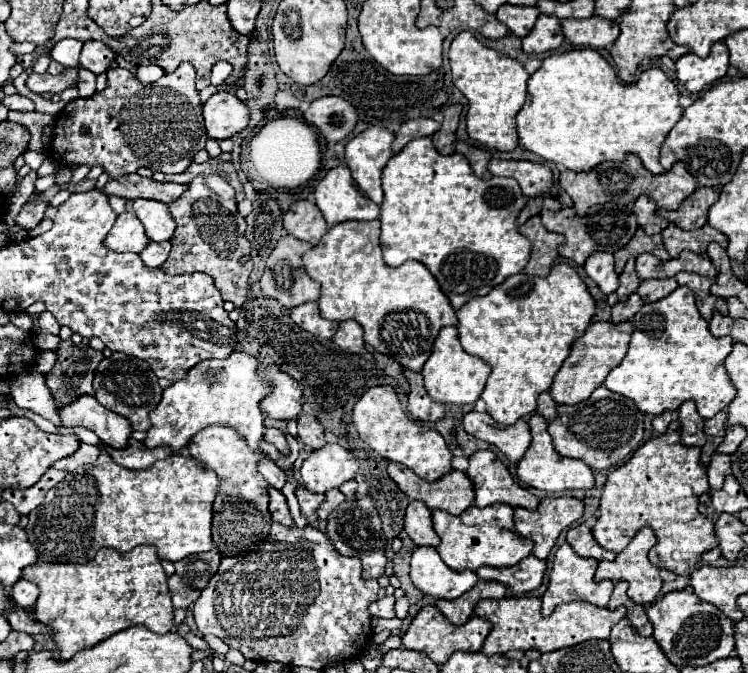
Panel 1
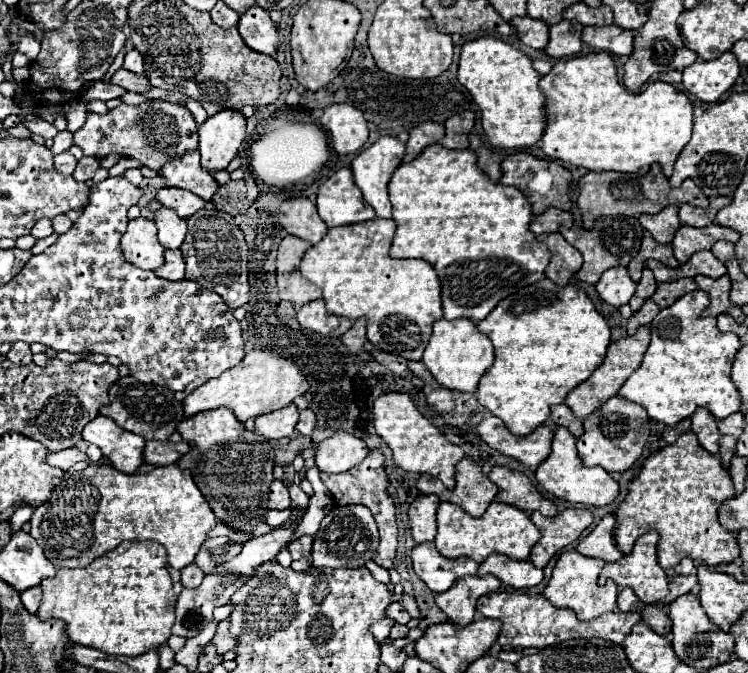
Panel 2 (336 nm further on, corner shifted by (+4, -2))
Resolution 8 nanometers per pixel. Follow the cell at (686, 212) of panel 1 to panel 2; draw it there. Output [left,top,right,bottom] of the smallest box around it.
[678,197,730,227]

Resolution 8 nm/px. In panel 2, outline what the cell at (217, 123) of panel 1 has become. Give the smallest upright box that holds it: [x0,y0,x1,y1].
[198,109,246,171]

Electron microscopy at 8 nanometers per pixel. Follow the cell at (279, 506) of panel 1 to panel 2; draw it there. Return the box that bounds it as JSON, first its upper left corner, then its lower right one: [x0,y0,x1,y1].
[288,535,312,559]

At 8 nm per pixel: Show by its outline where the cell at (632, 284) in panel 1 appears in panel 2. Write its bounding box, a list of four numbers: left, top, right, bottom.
[628,269,658,311]

